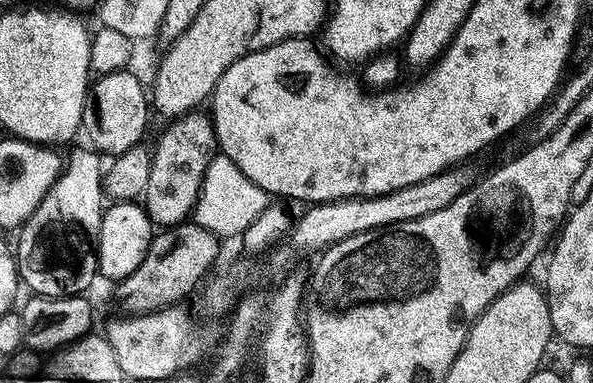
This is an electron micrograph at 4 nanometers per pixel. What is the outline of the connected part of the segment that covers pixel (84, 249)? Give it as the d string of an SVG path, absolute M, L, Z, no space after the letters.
M93 149L85 150L72 152L70 159L68 155L62 174L58 176L52 189L48 189L44 201L40 201L40 205L32 213L32 217L28 217L28 221L23 223L17 232L19 235L18 247L16 243L16 258L25 275L25 286L27 283L34 295L61 297L86 293L90 282L96 279L98 238L104 210L104 192L102 190L104 159L99 152Z

